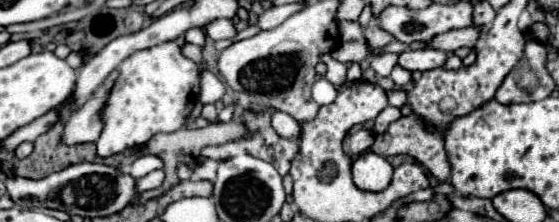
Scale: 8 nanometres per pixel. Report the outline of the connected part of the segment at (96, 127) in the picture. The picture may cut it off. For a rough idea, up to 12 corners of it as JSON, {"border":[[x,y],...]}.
{"border":[[119,72],[71,114],[63,144],[97,142],[101,108]]}

